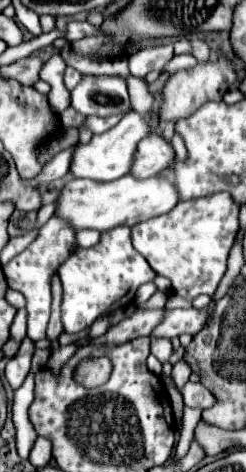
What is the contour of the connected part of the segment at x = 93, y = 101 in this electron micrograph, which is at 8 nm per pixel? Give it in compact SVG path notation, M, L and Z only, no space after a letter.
M83 77L71 91L71 107L81 115L121 115L129 109L127 85L121 77Z

